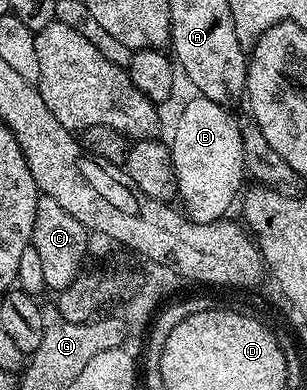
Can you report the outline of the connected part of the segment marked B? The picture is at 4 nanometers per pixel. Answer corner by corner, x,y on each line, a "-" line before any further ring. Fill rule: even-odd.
201,95
193,96
183,108
173,132
173,142
169,147
172,152
175,188
181,196
181,208
185,216
195,223
211,223
220,221
224,214
236,203
244,187
246,170
244,166
243,131
240,123
226,111
222,103
215,102

